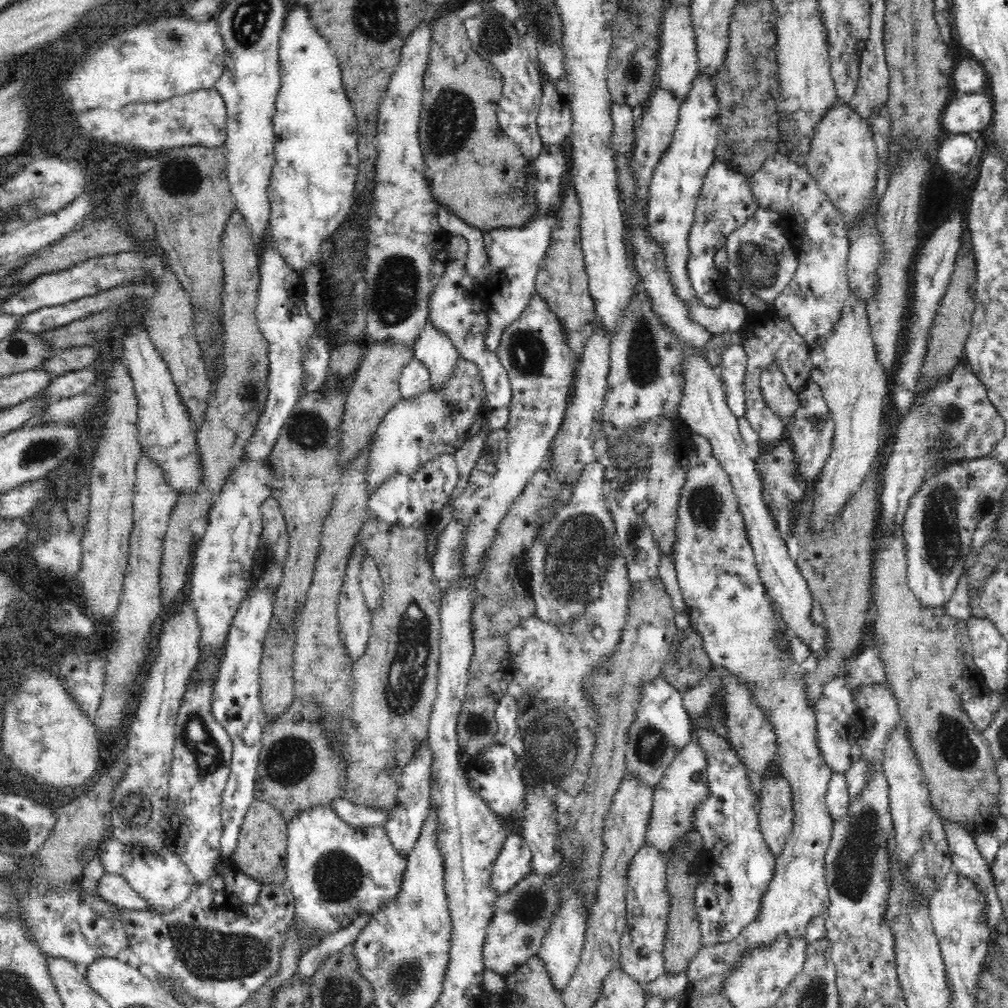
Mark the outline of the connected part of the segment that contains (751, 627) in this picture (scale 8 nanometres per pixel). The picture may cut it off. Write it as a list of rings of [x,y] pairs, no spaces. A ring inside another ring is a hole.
[[[692,433],[692,448],[684,458],[686,482],[680,494],[676,542],[674,542],[673,563],[683,599],[687,606],[691,625],[702,636],[703,647],[714,665],[722,665],[738,678],[744,679],[752,689],[754,701],[764,707],[774,731],[778,735],[778,758],[782,777],[791,786],[793,804],[793,831],[786,846],[776,861],[772,882],[761,898],[761,909],[755,918],[733,940],[724,944],[701,946],[698,954],[688,966],[689,986],[685,991],[687,1000],[705,998],[715,993],[724,994],[725,977],[731,969],[740,965],[744,954],[754,948],[768,946],[780,936],[800,938],[805,936],[807,922],[820,915],[829,905],[830,897],[825,879],[825,852],[832,836],[833,818],[825,801],[828,783],[833,771],[826,765],[817,743],[817,718],[814,707],[807,703],[805,693],[806,670],[800,667],[790,649],[779,650],[777,644],[782,639],[782,627],[775,616],[773,603],[766,599],[765,586],[760,579],[755,555],[748,540],[745,521],[740,513],[739,501],[733,490],[728,473],[714,456],[710,441],[700,434]]]

